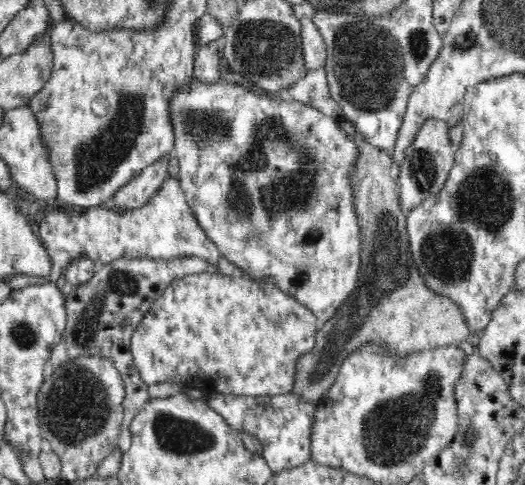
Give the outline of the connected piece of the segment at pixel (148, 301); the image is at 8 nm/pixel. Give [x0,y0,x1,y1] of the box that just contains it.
[48,256,218,453]

